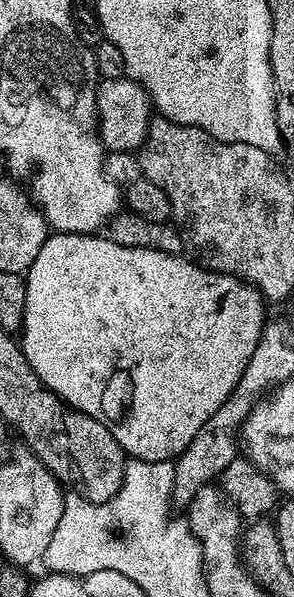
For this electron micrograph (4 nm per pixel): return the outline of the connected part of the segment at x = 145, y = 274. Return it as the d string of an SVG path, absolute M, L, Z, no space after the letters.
M54 232L45 238L39 255L35 255L35 263L31 263L25 278L25 310L20 327L19 344L27 363L31 363L31 371L39 375L39 379L61 401L66 401L72 409L83 411L83 415L91 415L91 419L99 419L111 435L123 447L130 458L139 461L173 461L199 435L199 427L227 403L231 391L243 379L243 371L247 367L247 359L251 359L251 351L261 338L261 330L266 324L265 308L267 302L252 283L232 277L226 273L213 273L185 255L151 251L143 247L123 247L115 243L108 235L92 233L59 233Z

